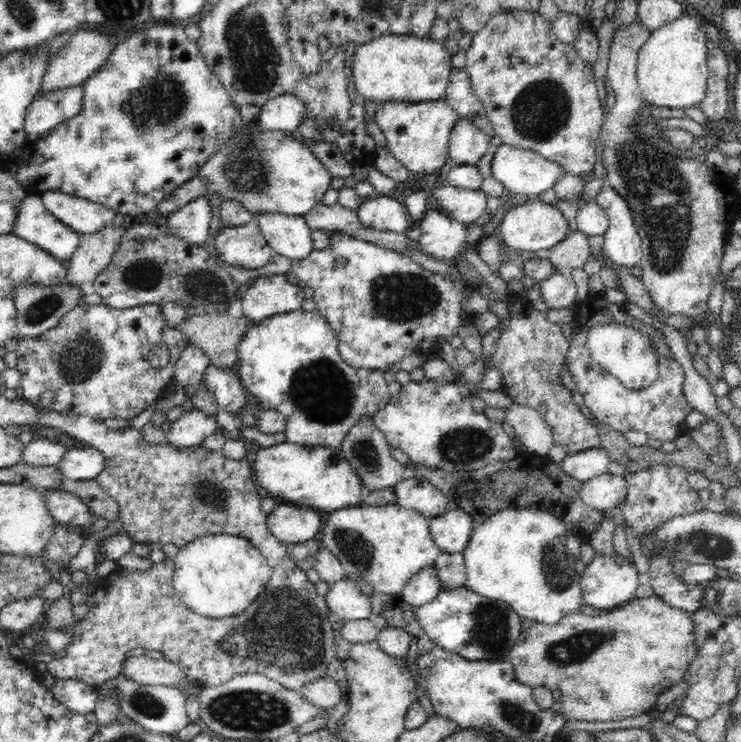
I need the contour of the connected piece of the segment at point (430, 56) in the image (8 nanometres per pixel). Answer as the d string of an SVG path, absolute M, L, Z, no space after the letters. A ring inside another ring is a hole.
M386 34L357 45L351 72L354 88L362 100L385 102L430 102L442 99L450 80L452 56L443 42L430 36L418 38L406 34Z

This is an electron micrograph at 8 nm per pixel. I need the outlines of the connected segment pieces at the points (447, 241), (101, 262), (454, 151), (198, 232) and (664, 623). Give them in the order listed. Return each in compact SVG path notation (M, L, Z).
M429 210L418 222L418 231L421 232L421 236L415 245L426 255L453 263L460 260L460 246L466 243L464 241L464 238L466 238L466 224L448 217L442 210Z
M106 226L96 234L81 234L74 254L67 262L67 284L82 286L93 280L106 268L126 227Z
M460 118L450 132L449 160L456 165L474 166L490 148L490 140L486 131L474 126L467 118Z
M201 195L168 216L166 227L174 237L180 237L182 241L202 247L210 234L212 210L214 208L209 198Z
M655 594L646 598L634 596L612 610L598 610L583 603L553 625L533 622L520 633L508 659L522 685L532 690L540 686L560 690L560 711L567 720L608 722L648 714L664 690L684 680L686 667L695 659L696 653L691 613L670 606Z

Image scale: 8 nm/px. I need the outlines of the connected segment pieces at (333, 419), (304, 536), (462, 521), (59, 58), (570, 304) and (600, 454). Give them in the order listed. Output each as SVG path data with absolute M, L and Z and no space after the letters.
M301 308L254 322L238 343L235 371L255 410L276 410L287 419L286 441L308 447L340 447L358 420L371 418L392 396L383 370L350 366L338 350L338 339L329 322L315 311Z
M277 503L267 515L267 527L272 536L285 544L301 544L319 539L324 514L310 507Z
M450 509L442 516L430 519L430 535L441 553L457 554L466 550L472 525L471 514L464 509Z
M79 28L59 52L51 58L50 67L42 78L40 93L44 94L46 91L83 85L89 76L96 73L111 56L119 43L118 39L120 37L114 34L106 35L102 31Z
M570 268L552 271L539 285L545 303L550 308L573 309L579 302L576 300L576 285Z
M600 447L578 454L569 454L559 463L559 466L565 474L583 484L592 478L609 473L610 463L613 461L609 453Z

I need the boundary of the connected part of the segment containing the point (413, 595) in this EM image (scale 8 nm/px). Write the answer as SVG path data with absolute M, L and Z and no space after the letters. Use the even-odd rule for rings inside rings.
M432 564L415 574L400 593L402 599L415 608L430 602L441 589L436 567Z

